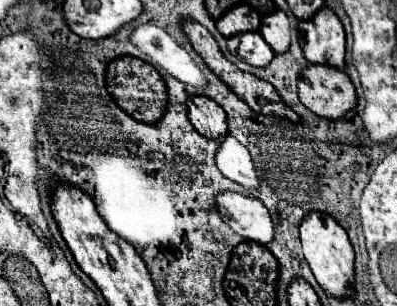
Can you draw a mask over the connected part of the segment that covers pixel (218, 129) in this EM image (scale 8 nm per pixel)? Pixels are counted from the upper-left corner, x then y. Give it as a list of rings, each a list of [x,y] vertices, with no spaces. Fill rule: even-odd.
[[[197,96],[187,102],[187,108],[189,120],[201,136],[211,140],[221,140],[227,136],[227,114],[217,102],[205,96]]]

